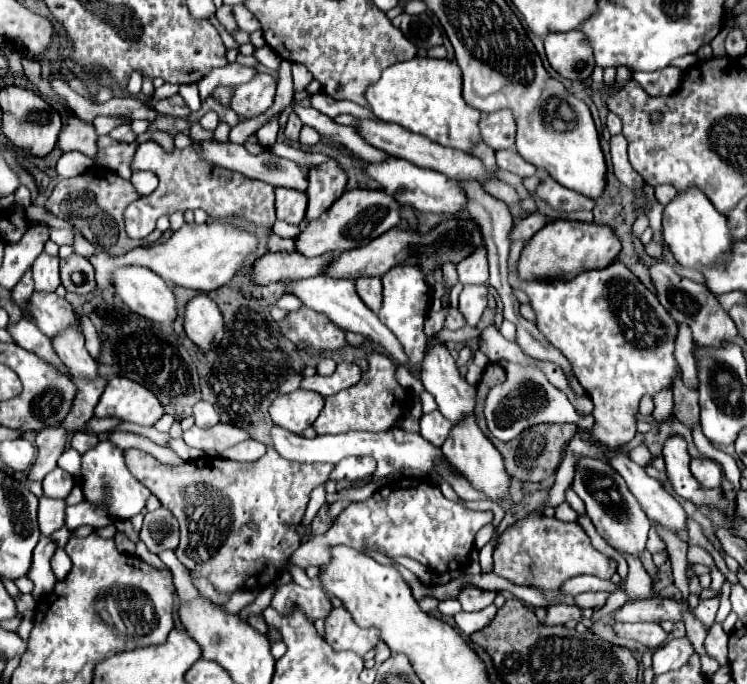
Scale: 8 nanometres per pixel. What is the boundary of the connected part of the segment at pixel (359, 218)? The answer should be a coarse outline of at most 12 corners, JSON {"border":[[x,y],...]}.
{"border":[[345,191],[297,239],[317,257],[367,245],[401,223],[385,191]]}

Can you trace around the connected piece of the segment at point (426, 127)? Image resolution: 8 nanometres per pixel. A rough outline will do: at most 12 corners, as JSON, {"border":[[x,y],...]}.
{"border":[[455,61],[383,69],[365,101],[377,119],[469,151],[481,113]]}

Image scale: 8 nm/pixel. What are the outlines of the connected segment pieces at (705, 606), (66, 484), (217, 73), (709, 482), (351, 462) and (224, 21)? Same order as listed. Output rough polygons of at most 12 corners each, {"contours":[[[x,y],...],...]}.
{"contours":[[[717,599],[701,601],[695,609],[695,617],[707,631],[715,623]],[[55,467],[43,479],[43,495],[65,499],[75,479]],[[239,63],[213,69],[199,85],[205,99],[221,85],[249,81],[257,71]],[[707,457],[691,459],[703,489],[721,487],[723,469]],[[343,459],[333,481],[361,481],[375,471],[375,459]],[[222,5],[217,19],[231,34],[238,29],[233,7]]]}

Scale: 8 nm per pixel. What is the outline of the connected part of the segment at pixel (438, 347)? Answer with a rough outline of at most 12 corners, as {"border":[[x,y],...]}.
{"border":[[443,343],[423,359],[421,383],[451,425],[475,409],[477,389]]}

